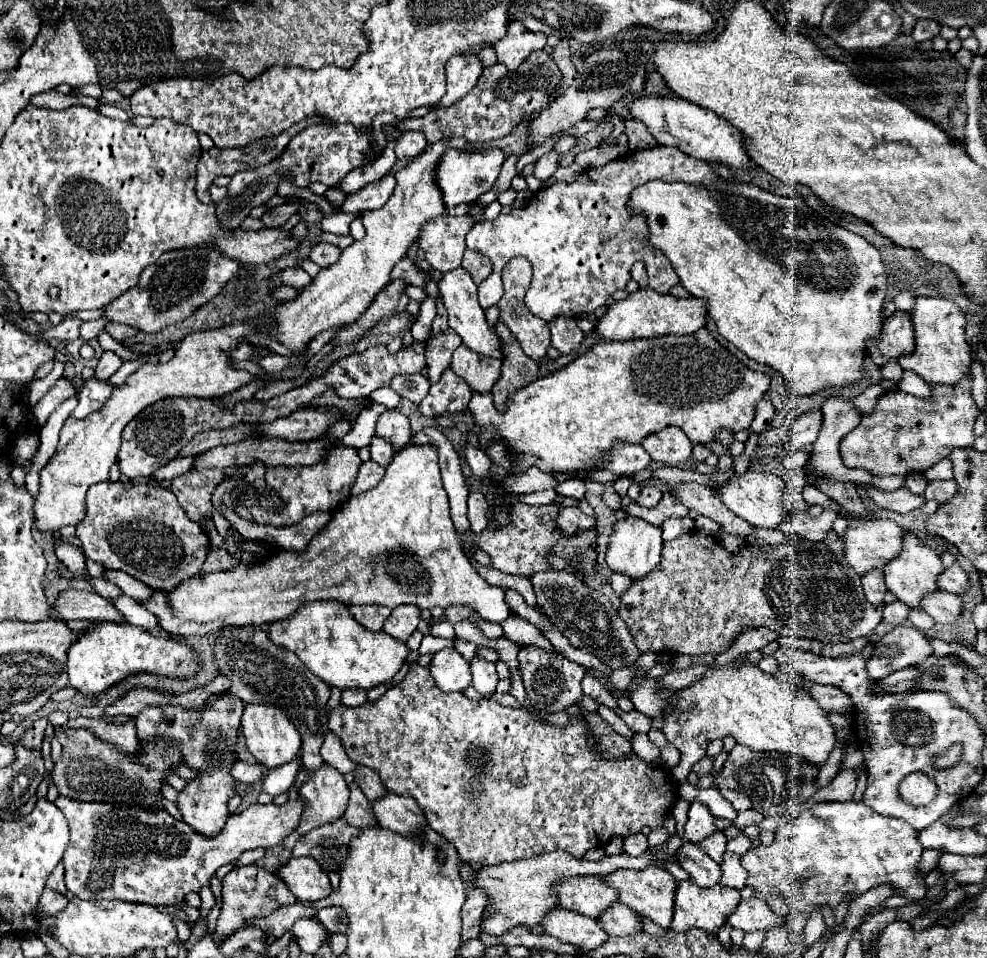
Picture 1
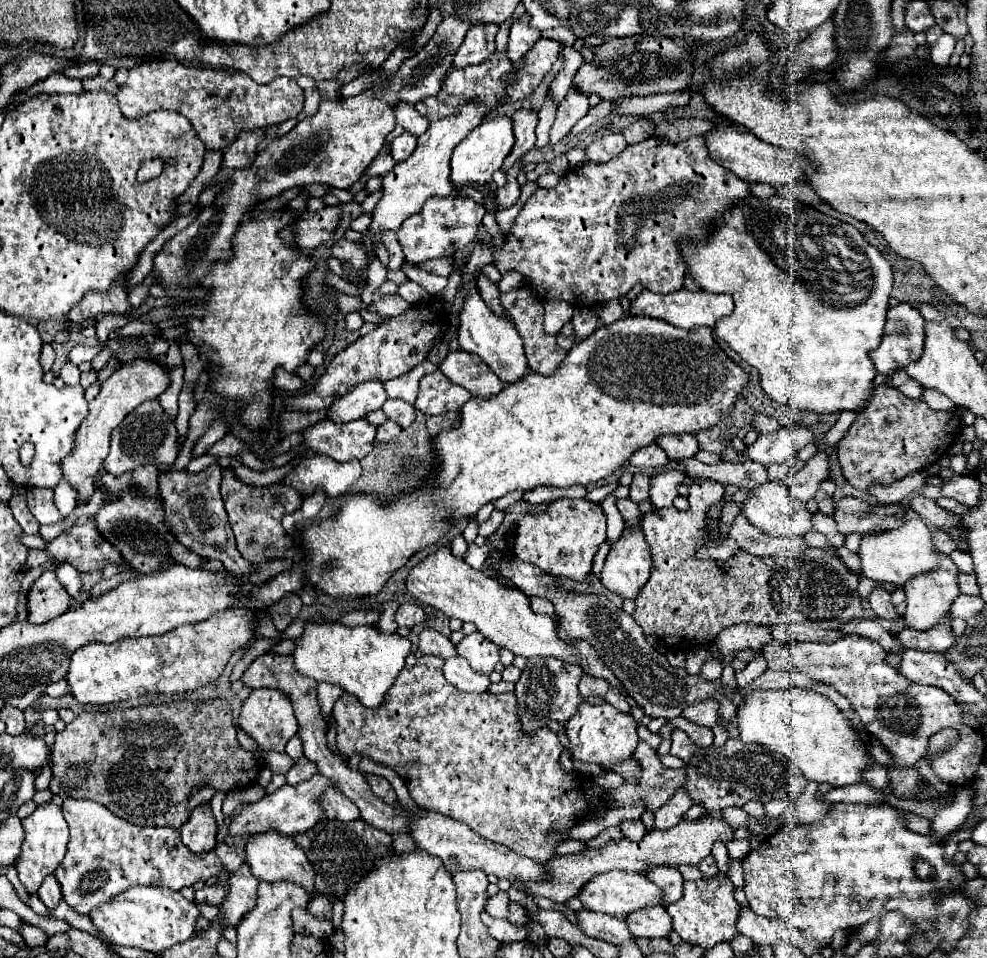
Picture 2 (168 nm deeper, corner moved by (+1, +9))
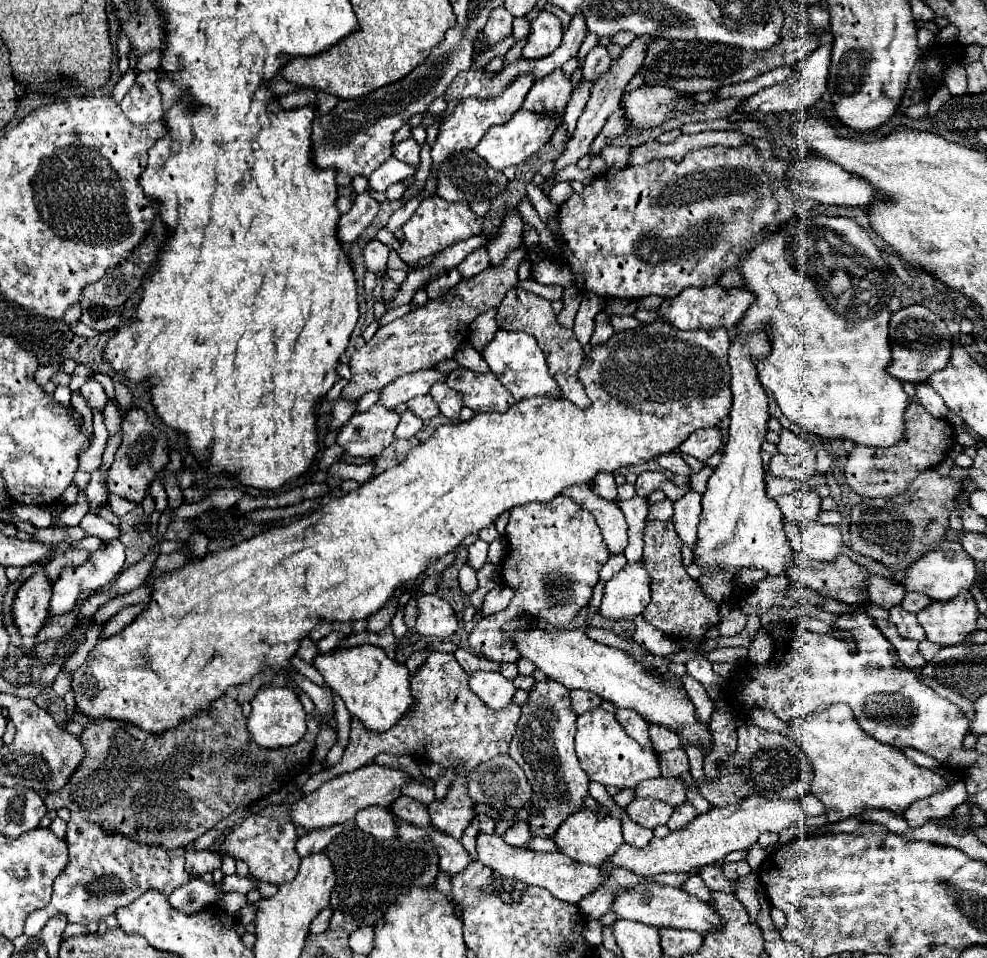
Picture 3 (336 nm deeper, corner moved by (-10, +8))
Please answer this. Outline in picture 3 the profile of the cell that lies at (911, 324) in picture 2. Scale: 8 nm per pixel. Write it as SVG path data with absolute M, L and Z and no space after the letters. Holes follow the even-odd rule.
M906 306L892 314L890 318L890 342L892 342L892 364L888 366L888 374L900 382L920 384L930 378L930 374L946 368L952 352L952 334L946 328L944 320L940 320L926 306Z

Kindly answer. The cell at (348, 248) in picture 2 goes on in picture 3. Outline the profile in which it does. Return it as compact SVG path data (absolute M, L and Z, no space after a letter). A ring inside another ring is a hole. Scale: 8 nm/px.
M372 240L366 244L364 248L364 260L366 260L366 268L374 274L378 272L386 272L386 260L388 260L388 254L390 254L390 248L384 246L382 242L378 240Z

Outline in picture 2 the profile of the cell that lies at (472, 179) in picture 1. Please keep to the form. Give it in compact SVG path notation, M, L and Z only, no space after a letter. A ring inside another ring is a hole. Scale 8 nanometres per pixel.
M497 117L493 121L483 121L477 125L453 151L451 157L451 181L455 187L467 185L489 185L493 181L493 173L499 171L501 163L509 155L515 143L513 123L507 117Z

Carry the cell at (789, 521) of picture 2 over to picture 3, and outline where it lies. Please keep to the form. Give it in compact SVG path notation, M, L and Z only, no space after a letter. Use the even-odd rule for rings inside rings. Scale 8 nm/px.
M818 522L806 526L786 524L786 536L794 552L802 552L818 562L832 562L842 554L842 532L838 526L824 526Z

